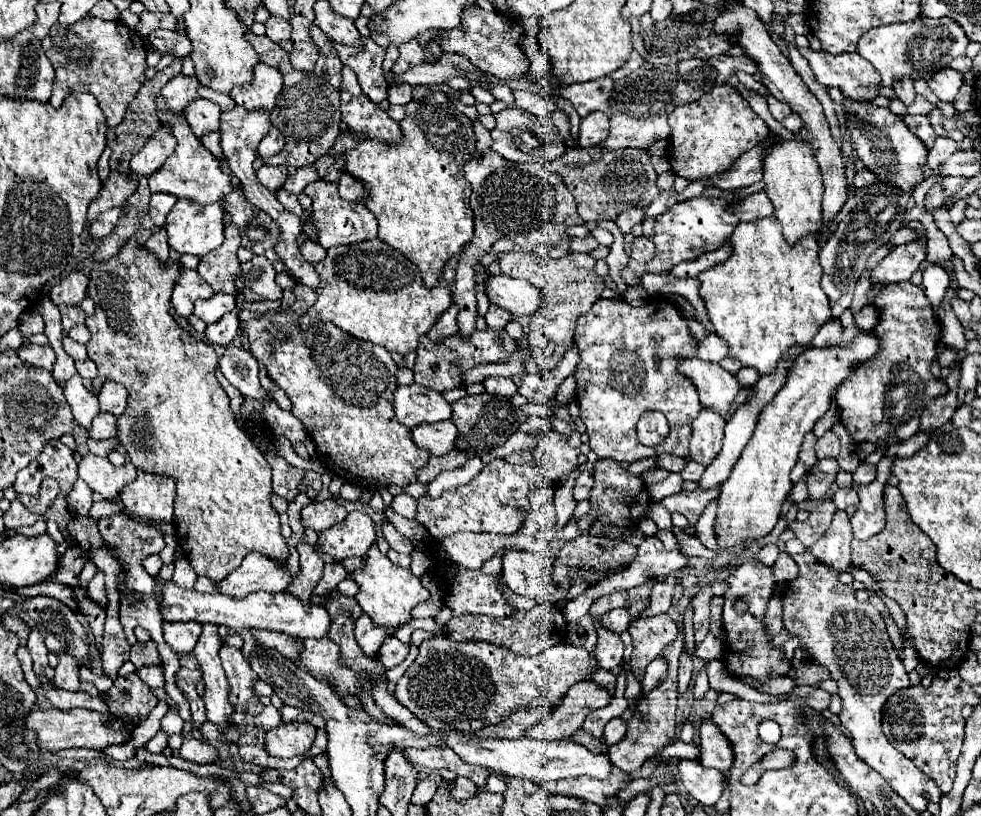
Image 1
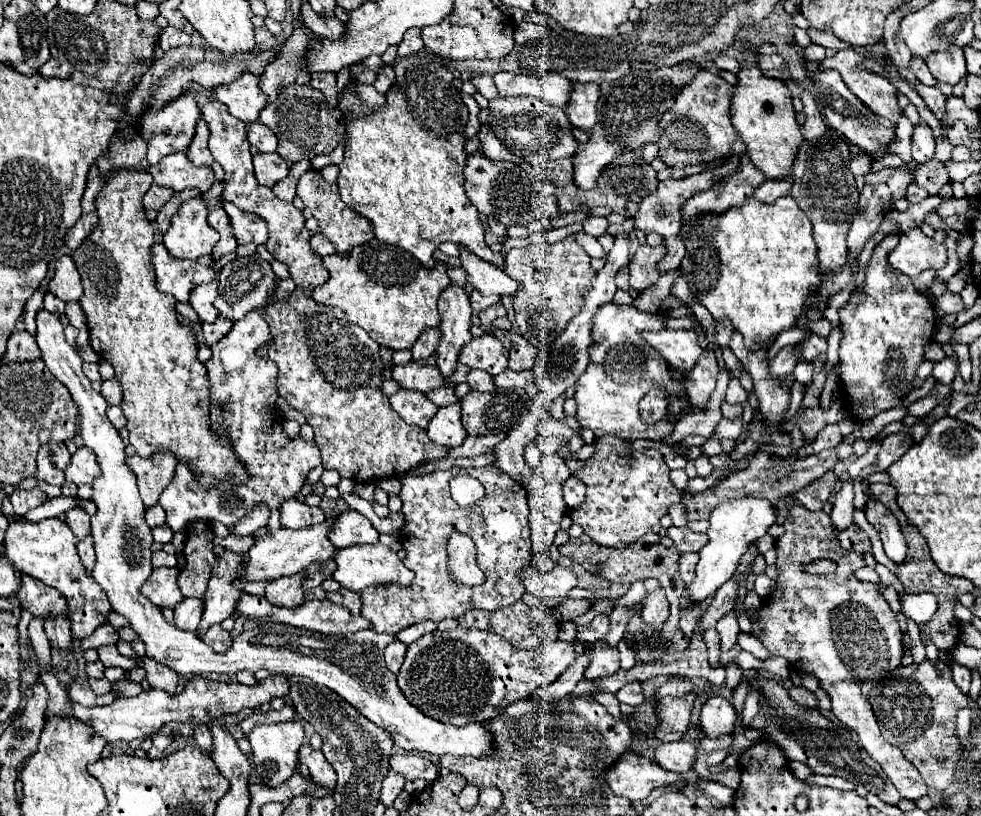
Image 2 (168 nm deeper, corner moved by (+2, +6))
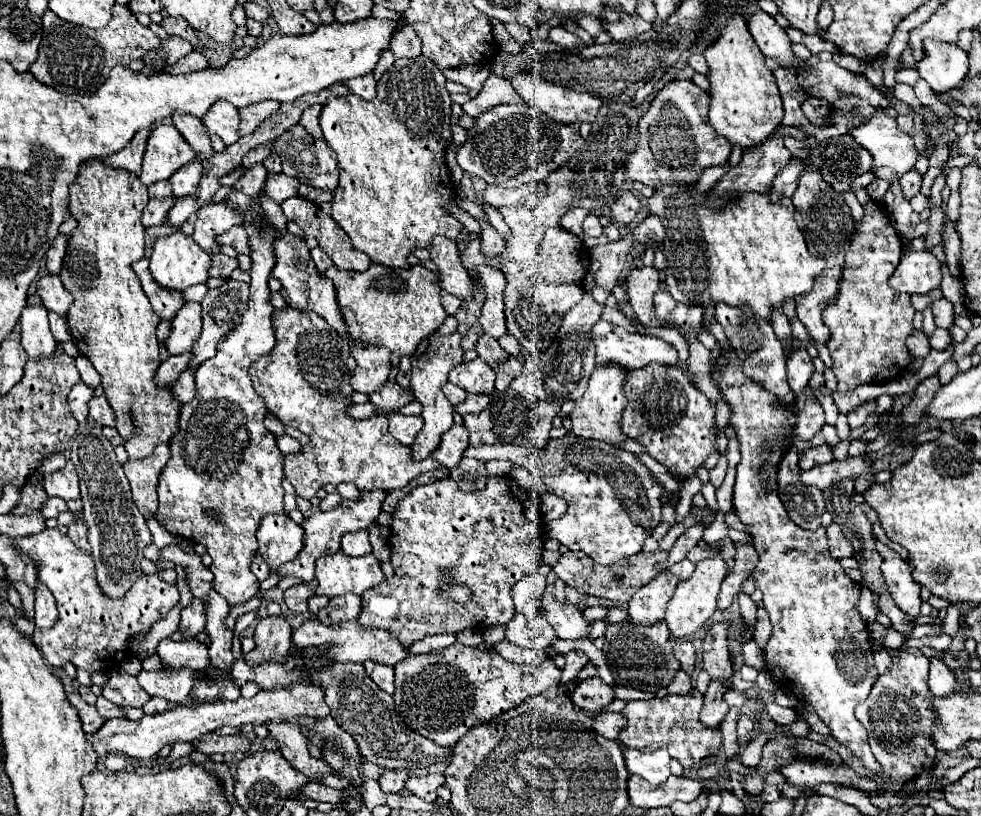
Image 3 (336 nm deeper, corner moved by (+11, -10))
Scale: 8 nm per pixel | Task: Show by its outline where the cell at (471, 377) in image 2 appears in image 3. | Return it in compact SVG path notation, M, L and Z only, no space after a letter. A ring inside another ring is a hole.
M446 382L442 390L444 390L446 398L448 398L454 406L458 406L458 404L462 404L462 402L466 400L466 390L462 390L462 388L458 388L458 386L450 384L450 382Z

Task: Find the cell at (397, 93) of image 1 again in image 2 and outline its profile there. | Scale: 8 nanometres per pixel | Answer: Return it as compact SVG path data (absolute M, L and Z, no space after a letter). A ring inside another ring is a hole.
M385 66L383 70L377 72L377 78L375 78L373 86L375 86L375 90L377 90L379 94L385 94L385 92L393 86L393 82L395 82L395 72L393 72L391 66Z

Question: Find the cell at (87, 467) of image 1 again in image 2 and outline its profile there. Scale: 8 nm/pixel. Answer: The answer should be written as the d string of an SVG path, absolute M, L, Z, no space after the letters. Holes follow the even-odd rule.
M81 446L71 456L71 462L65 468L65 478L69 482L75 482L77 486L79 484L91 484L97 474L99 474L99 466L95 462L95 454L87 446Z

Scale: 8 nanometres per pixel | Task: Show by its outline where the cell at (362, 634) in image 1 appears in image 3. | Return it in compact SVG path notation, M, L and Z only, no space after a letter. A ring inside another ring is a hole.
M490 476L484 490L466 494L458 488L458 484L454 484L452 478L444 478L432 484L416 486L406 498L402 498L392 514L392 534L388 542L392 550L390 564L394 566L396 574L394 578L388 578L386 584L370 588L370 592L362 594L362 612L358 616L358 624L386 630L402 646L410 646L412 642L422 640L426 634L456 634L462 630L484 630L510 622L514 618L514 604L510 596L512 586L522 578L522 574L534 572L542 562L542 548L538 548L538 552L530 552L530 540L538 540L544 522L540 520L539 495L520 488L512 478L507 480L507 477ZM442 580L458 580L468 584L474 594L472 602L454 604L442 600L442 596L436 592Z

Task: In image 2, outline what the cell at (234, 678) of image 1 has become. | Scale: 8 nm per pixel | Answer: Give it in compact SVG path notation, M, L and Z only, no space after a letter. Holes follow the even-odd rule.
M219 624L217 626L211 626L207 628L207 632L199 634L201 640L205 640L215 652L225 652L229 646L231 646L231 634L227 630L223 630Z

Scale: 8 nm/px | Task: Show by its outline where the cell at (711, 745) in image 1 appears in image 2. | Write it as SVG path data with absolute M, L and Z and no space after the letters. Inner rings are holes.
M711 696L701 710L701 730L709 738L719 738L733 732L735 710L723 696Z

